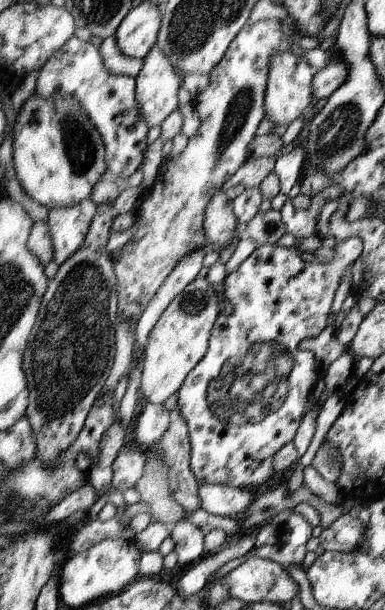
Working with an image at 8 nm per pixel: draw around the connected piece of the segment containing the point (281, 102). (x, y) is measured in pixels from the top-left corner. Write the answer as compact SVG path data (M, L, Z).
M281 51L269 61L267 78L267 95L265 95L265 112L267 118L277 124L290 124L301 116L311 102L313 72L307 60L295 58L291 51Z

